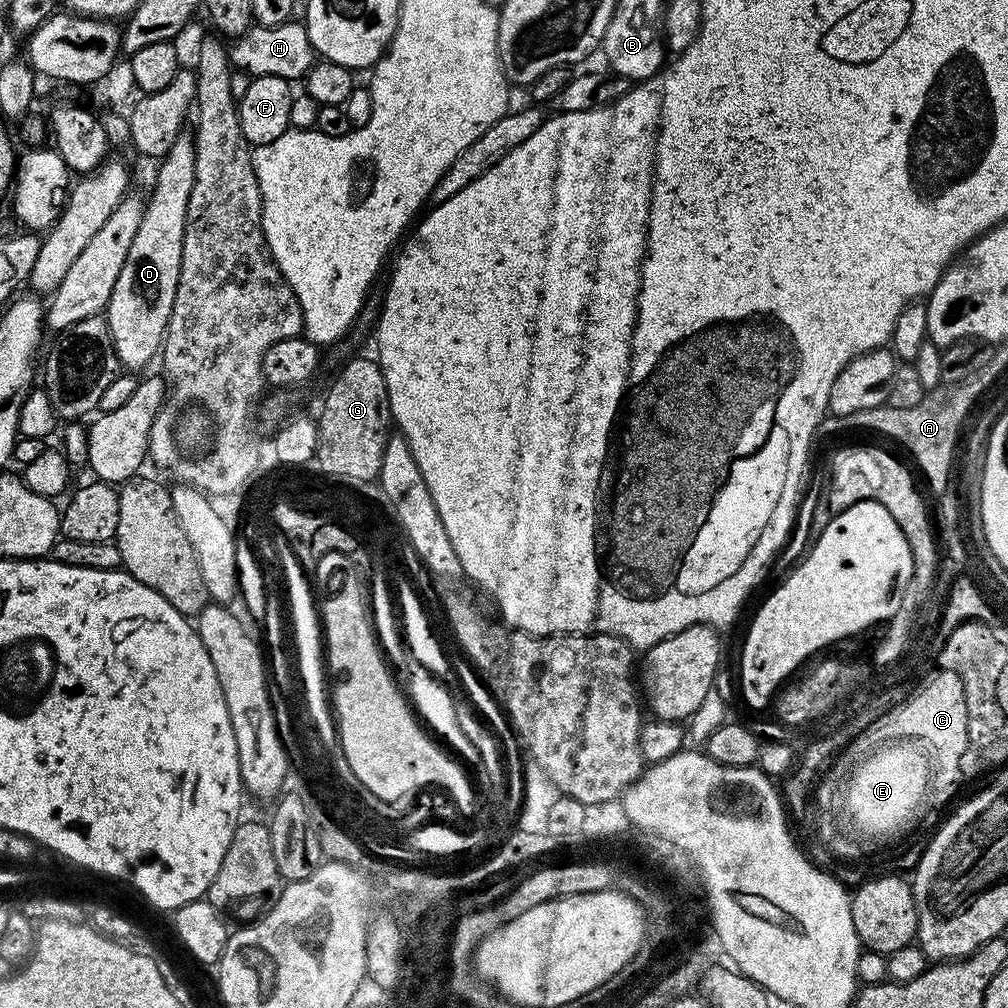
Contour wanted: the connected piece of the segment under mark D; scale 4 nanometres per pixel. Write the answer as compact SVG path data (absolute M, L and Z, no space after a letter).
M184 130L170 146L169 152L159 161L160 169L156 172L156 185L152 188L152 197L147 197L144 205L144 217L138 226L138 234L134 234L134 242L130 242L130 254L126 254L122 274L118 274L118 282L114 282L114 290L110 294L110 302L106 309L108 329L112 335L114 350L118 354L120 363L128 370L144 368L155 356L157 359L168 330L170 314L174 306L174 294L180 285L186 206L190 202L190 190L194 188L195 145L193 133Z

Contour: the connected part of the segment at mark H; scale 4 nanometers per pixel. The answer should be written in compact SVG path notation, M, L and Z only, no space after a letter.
M289 22L278 26L256 24L246 34L235 37L230 44L233 69L240 69L251 77L273 76L289 82L303 81L318 59L318 53L310 42L310 34L303 23Z

